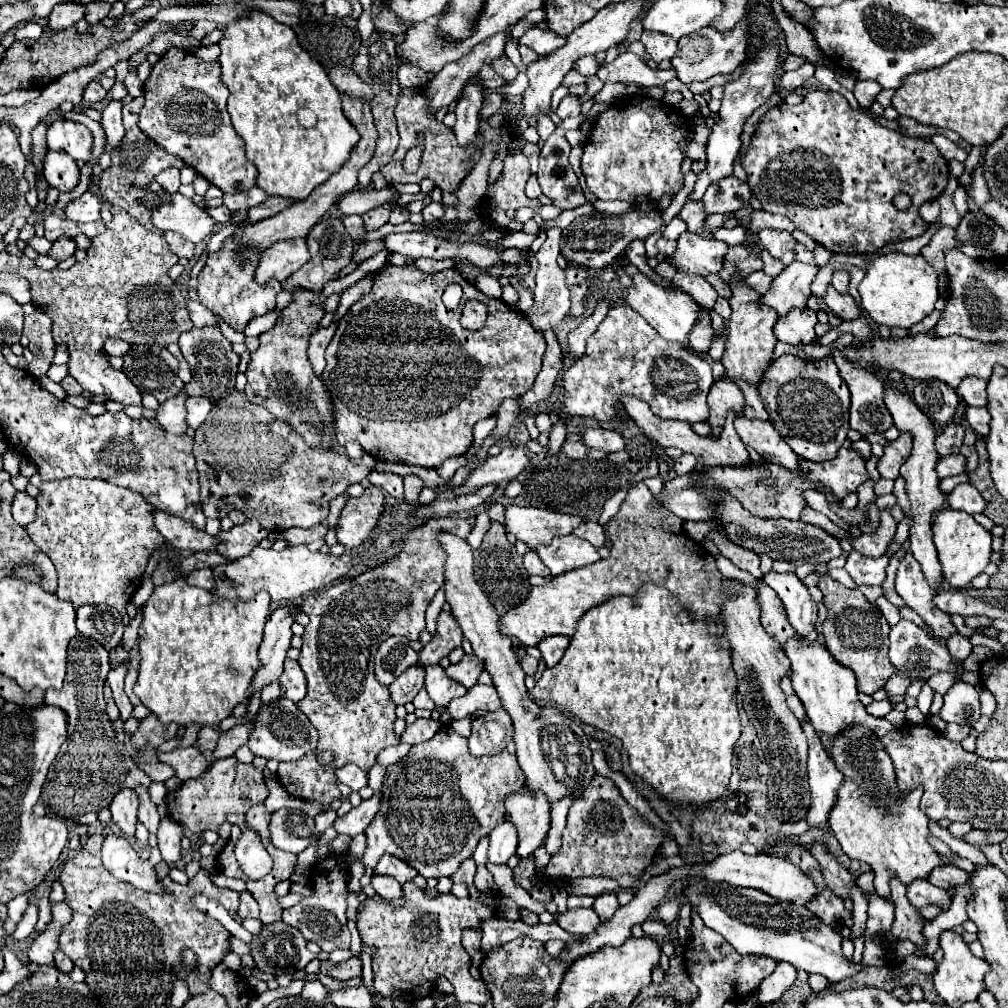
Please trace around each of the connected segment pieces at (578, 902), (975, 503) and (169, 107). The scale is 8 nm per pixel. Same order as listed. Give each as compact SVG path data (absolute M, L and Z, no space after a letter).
M568 896L568 910L592 908L592 904L594 904L592 896Z
M958 484L946 496L946 500L948 500L952 510L964 510L968 514L976 514L976 512L982 512L986 508L984 498L980 496L980 492L972 484Z
M170 48L154 64L144 82L144 108L138 128L162 150L184 160L222 192L242 192L256 184L256 166L244 154L244 142L236 136L228 110L228 90L220 84L220 62L204 62L194 52Z

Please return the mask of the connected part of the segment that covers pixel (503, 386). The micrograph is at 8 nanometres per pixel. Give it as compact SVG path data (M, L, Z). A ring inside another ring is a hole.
M386 266L376 276L372 292L352 304L344 318L340 318L338 330L326 350L322 382L334 402L336 440L340 446L356 440L366 454L382 462L438 468L446 458L466 454L472 446L472 428L478 420L494 416L502 400L520 398L532 388L544 350L544 336L522 314L514 312L506 302L478 292L456 268L426 274L414 266ZM452 282L464 290L456 310L448 310L442 302L442 292ZM472 298L484 302L488 308L486 324L480 330L460 326L462 304Z

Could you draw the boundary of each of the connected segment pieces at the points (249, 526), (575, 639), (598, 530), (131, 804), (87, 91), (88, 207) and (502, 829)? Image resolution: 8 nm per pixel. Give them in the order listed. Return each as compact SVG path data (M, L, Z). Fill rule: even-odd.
M246 520L240 526L234 526L228 532L218 532L218 544L216 552L228 560L236 560L248 552L252 552L254 546L260 544L268 536L268 530L260 526L258 520Z
M644 582L636 596L616 596L606 600L604 604L598 604L590 608L578 622L576 622L576 632L570 640L570 646L566 648L562 660L554 666L544 670L542 678L536 682L532 688L532 696L538 702L554 702L556 706L568 710L582 722L608 732L610 736L616 736L622 740L628 756L630 756L630 766L632 770L646 782L650 784L662 798L674 802L674 804L704 804L708 800L716 800L726 792L728 780L730 780L730 770L732 770L732 752L734 744L740 736L740 716L738 716L738 706L736 706L736 674L732 670L732 650L728 640L724 638L724 618L702 618L696 620L680 602L676 596L672 596L664 586L658 586L654 582Z
M592 520L580 524L576 530L572 530L572 534L578 536L578 538L582 538L582 540L588 540L588 542L590 542L592 546L596 546L596 548L604 546L604 542L606 542L604 528L602 528L598 522L592 522Z
M126 788L118 792L118 798L112 800L110 812L112 812L112 822L126 834L134 836L136 832L136 822L138 822L138 804L140 798L134 790Z
M92 80L88 86L84 86L84 94L82 94L82 98L84 98L84 102L86 102L88 106L94 106L94 104L102 102L106 96L108 96L108 92L100 86L98 80Z
M84 192L66 206L66 216L68 220L74 222L94 222L100 220L100 210L102 210L100 196L94 192Z
M506 820L502 826L494 828L490 834L488 862L506 864L514 852L516 852L516 828L512 828L512 822Z

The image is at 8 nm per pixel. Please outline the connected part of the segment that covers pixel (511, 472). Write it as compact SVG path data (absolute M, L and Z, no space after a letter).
M504 448L498 456L488 456L480 466L476 466L464 484L454 486L454 496L474 494L490 482L508 482L516 478L528 462L530 452L526 448Z

